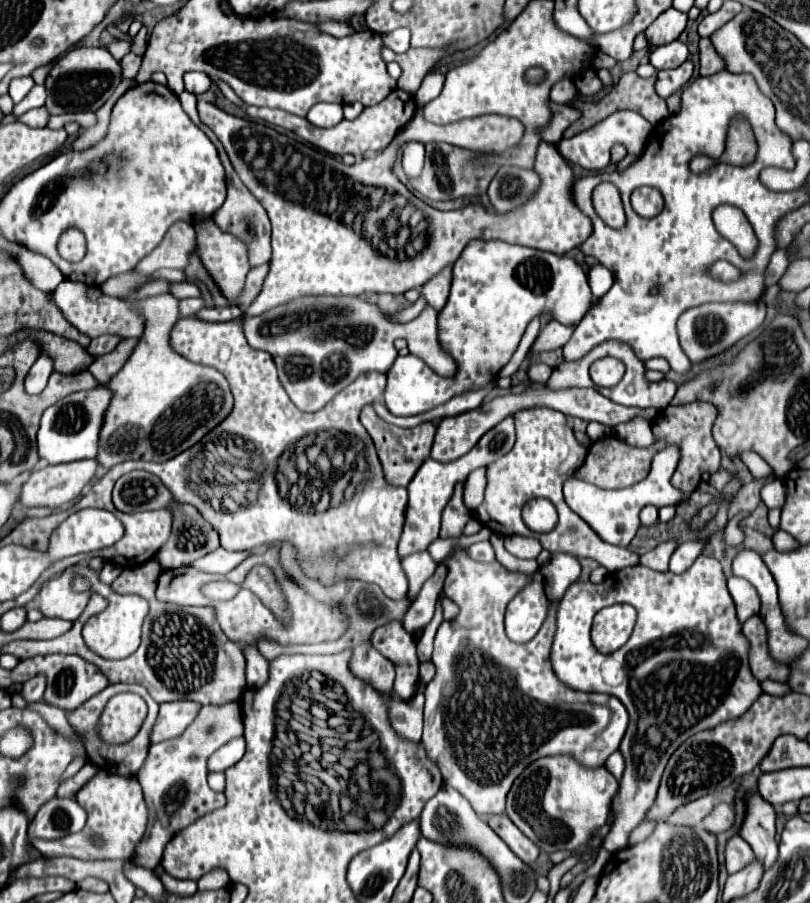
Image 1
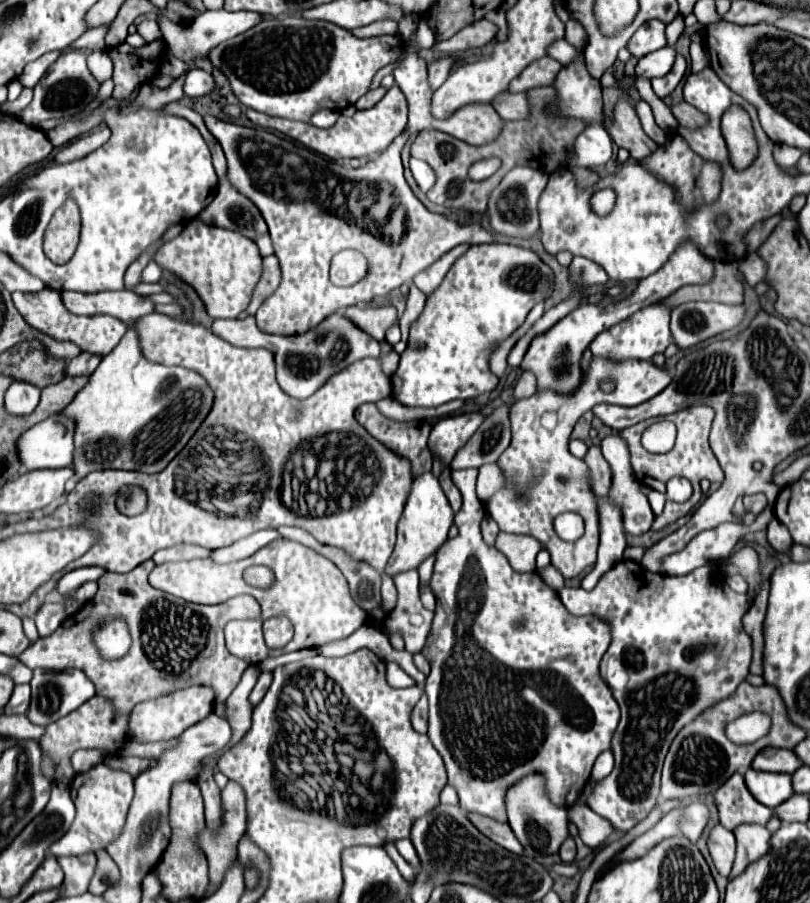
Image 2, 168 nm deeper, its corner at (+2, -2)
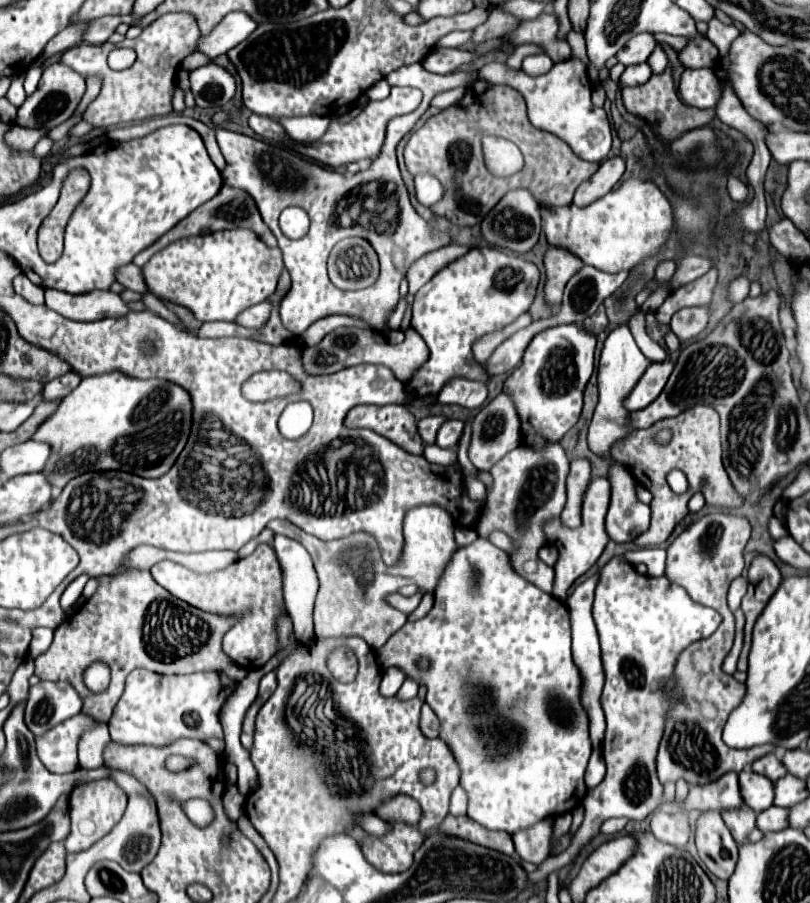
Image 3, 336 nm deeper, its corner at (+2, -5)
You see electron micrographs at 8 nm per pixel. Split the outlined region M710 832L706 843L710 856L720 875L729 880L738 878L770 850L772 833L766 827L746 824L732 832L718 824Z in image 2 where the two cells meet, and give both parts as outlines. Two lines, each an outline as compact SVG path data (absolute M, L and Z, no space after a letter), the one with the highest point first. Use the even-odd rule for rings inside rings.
M721 824L713 827L710 832L706 843L710 856L720 875L728 878L736 859L736 837Z
M746 824L733 831L736 837L736 859L729 880L738 878L751 863L756 863L770 850L772 833L766 827Z

